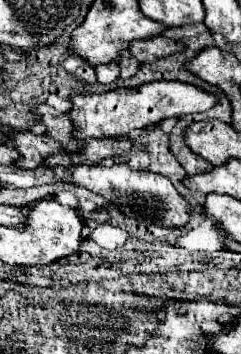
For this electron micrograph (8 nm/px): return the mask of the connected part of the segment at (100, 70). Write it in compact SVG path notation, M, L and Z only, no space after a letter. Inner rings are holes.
M108 62L104 66L96 66L96 76L100 84L110 84L120 76L120 68L118 62Z

